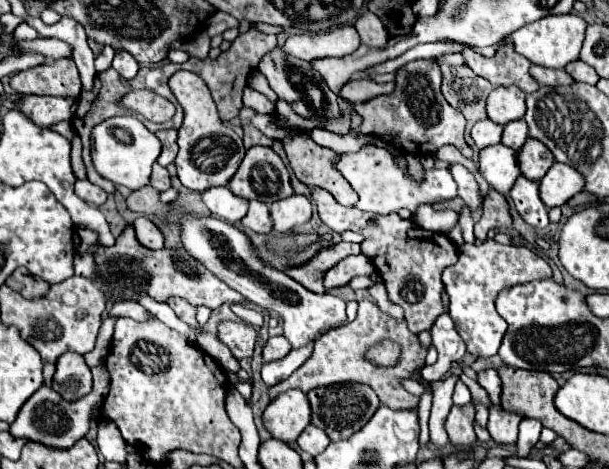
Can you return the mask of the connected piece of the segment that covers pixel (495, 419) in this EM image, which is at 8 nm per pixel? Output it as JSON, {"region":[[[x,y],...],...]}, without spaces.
{"region":[[[490,406],[490,418],[488,418],[488,432],[492,436],[494,442],[504,444],[504,446],[512,446],[516,442],[518,436],[518,424],[522,422],[524,416],[520,414],[512,414],[506,412],[500,406]]]}

